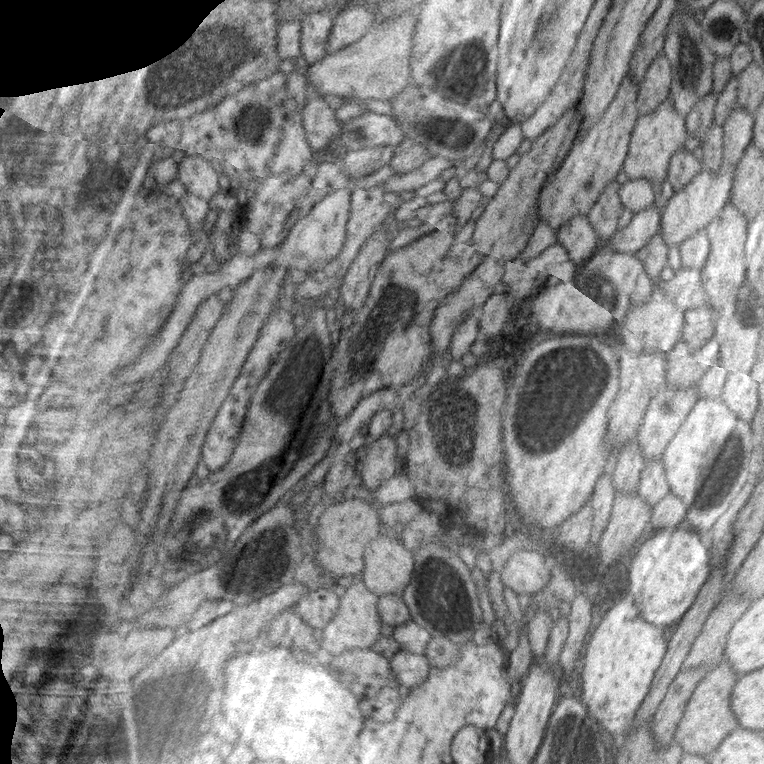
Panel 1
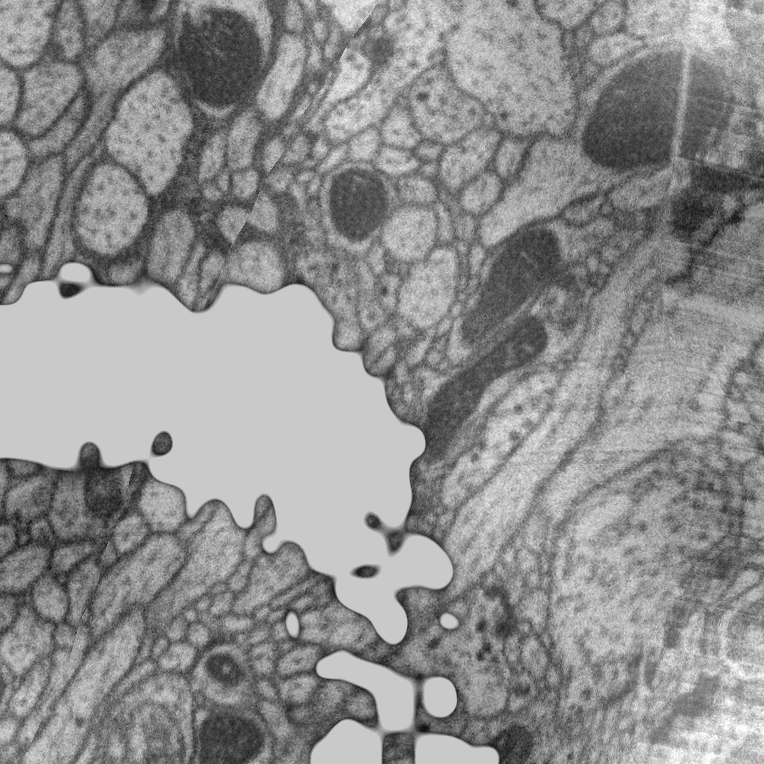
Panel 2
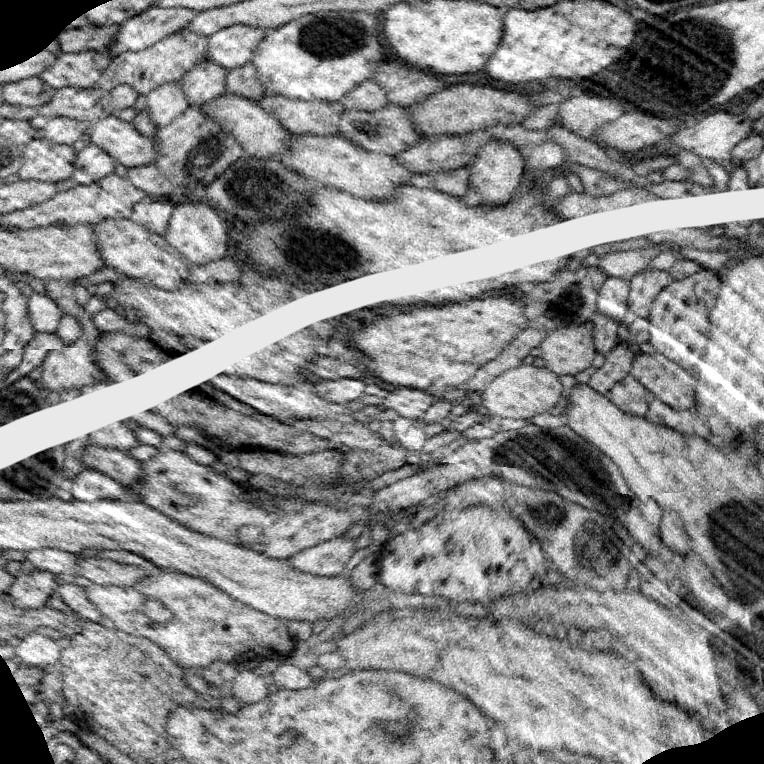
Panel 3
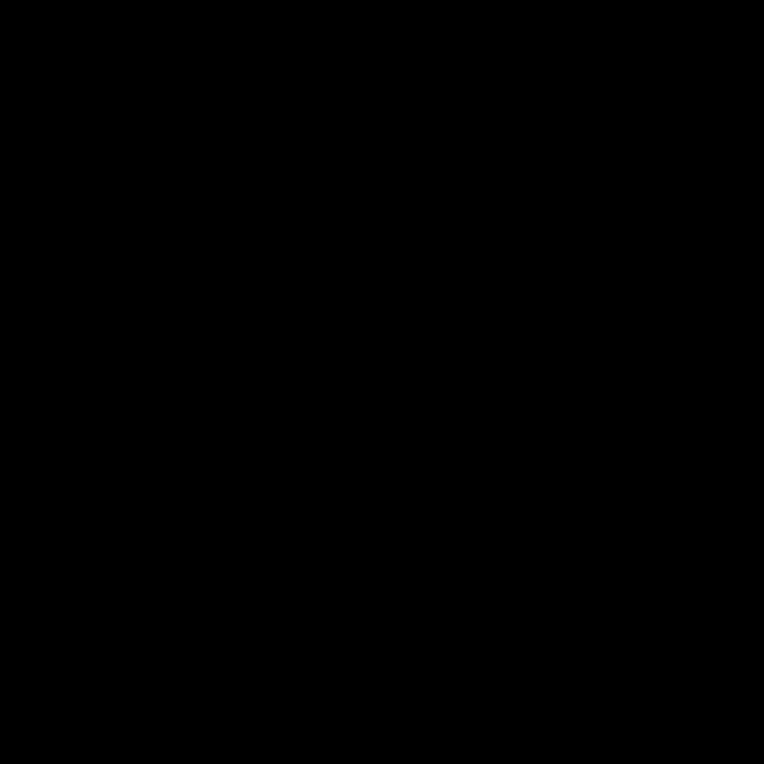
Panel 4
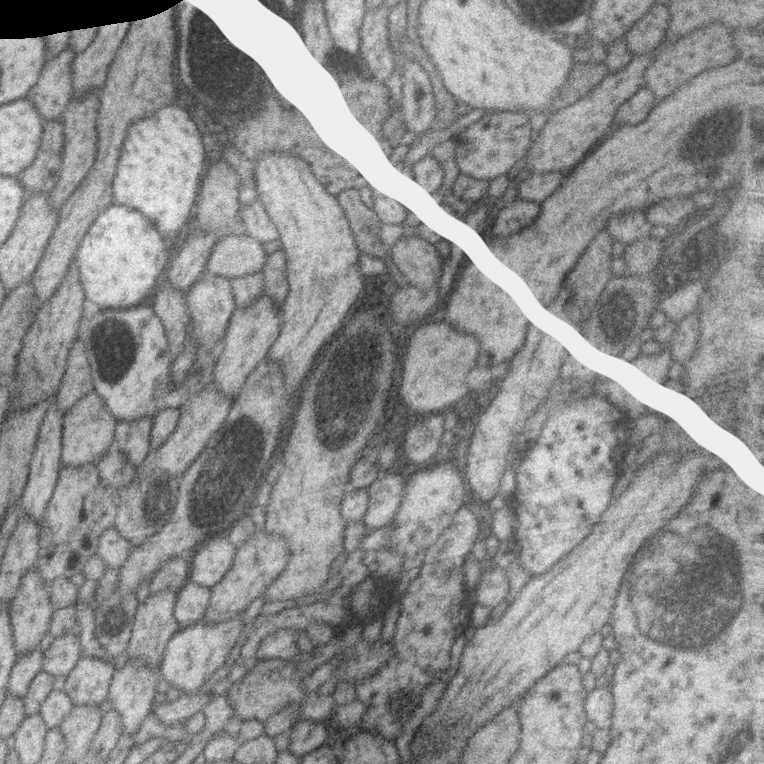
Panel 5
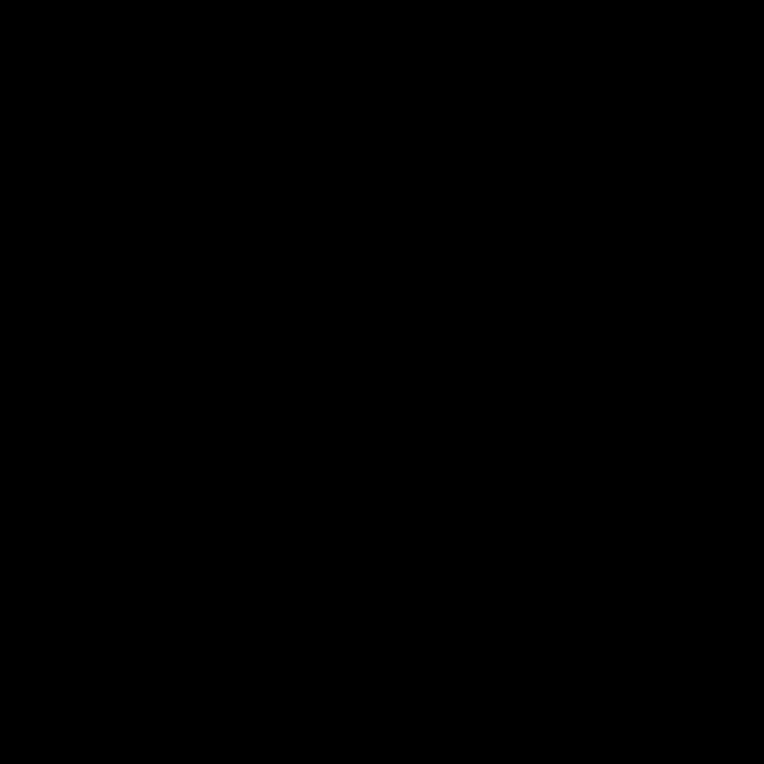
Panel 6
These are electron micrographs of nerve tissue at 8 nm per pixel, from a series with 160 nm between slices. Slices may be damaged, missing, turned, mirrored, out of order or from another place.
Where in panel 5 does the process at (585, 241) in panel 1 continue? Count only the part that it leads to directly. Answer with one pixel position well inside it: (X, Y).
(191, 602)

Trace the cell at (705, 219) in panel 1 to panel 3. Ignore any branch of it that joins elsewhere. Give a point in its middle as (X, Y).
(124, 144)

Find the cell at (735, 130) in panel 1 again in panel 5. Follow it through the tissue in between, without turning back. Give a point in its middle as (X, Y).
(26, 666)

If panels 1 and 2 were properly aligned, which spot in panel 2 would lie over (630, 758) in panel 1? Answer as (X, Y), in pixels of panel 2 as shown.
(155, 57)

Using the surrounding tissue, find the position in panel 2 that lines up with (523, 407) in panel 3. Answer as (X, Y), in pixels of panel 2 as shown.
(432, 300)

